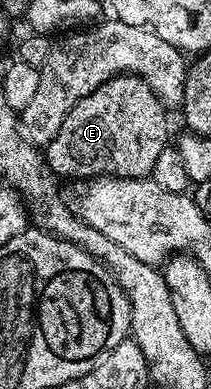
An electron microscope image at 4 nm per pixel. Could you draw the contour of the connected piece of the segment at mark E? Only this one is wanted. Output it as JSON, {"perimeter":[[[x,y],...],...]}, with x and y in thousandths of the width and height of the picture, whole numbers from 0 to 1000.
{"perimeter":[[[555,193],[512,203],[469,229],[412,239],[318,290],[280,342],[223,370],[204,396],[256,452],[332,450],[346,460],[417,465],[464,450],[540,450],[569,460],[682,460],[720,452],[735,411],[782,378],[806,375],[801,316],[782,308],[791,278],[744,242],[654,193]]]}

